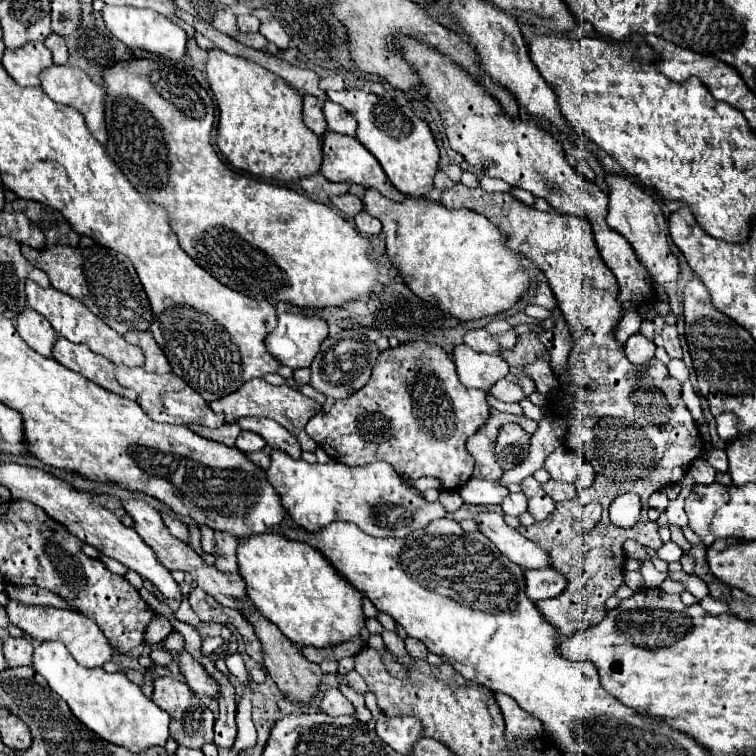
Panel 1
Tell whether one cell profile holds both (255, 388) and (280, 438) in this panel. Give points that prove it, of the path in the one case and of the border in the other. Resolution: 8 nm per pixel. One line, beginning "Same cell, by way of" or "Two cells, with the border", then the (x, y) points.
Two cells, with the border (236, 422), (244, 417), (273, 419), (296, 437), (300, 444), (301, 452)

